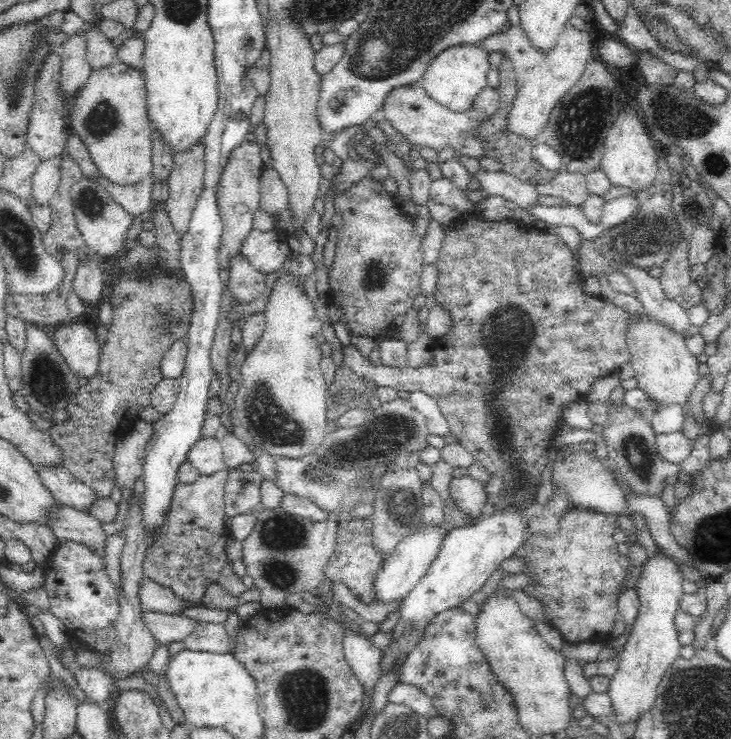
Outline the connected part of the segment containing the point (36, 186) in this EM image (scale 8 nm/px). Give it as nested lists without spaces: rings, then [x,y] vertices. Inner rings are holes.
[[[59,156],[41,161],[31,178],[29,200],[35,206],[49,206],[60,178]]]

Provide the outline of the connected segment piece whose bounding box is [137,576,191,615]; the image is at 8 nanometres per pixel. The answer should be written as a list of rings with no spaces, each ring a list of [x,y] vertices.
[[[146,576],[140,579],[137,592],[140,609],[142,611],[164,612],[175,614],[183,609],[191,608],[176,598],[170,588],[154,582]]]

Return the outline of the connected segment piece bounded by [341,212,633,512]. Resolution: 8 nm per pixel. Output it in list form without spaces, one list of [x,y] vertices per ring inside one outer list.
[[[475,212],[463,213],[456,221],[445,226],[444,233],[446,233],[446,238],[444,238],[436,262],[439,276],[435,298],[436,302],[444,305],[452,313],[452,328],[444,336],[437,336],[432,339],[429,346],[430,352],[432,352],[430,364],[418,368],[392,368],[382,363],[374,364],[370,358],[362,356],[354,345],[349,344],[341,348],[344,365],[378,387],[390,387],[397,391],[422,391],[430,395],[439,404],[454,440],[470,452],[474,463],[481,465],[488,473],[490,478],[488,478],[486,484],[483,484],[484,493],[486,493],[487,501],[490,501],[494,510],[534,511],[537,509],[537,495],[541,486],[542,473],[549,464],[548,458],[552,449],[553,436],[562,425],[562,408],[567,403],[578,402],[587,398],[588,390],[594,380],[616,373],[618,368],[631,360],[626,334],[628,334],[628,326],[632,322],[633,314],[624,311],[620,306],[601,296],[586,295],[581,289],[584,278],[574,265],[572,250],[561,237],[548,233],[544,229],[527,227],[518,220],[490,221]]]

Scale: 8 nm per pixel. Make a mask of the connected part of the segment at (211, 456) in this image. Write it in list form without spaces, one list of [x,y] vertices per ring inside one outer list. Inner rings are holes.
[[[215,437],[198,439],[198,442],[188,452],[187,459],[197,469],[199,475],[212,475],[227,469],[221,441]]]

